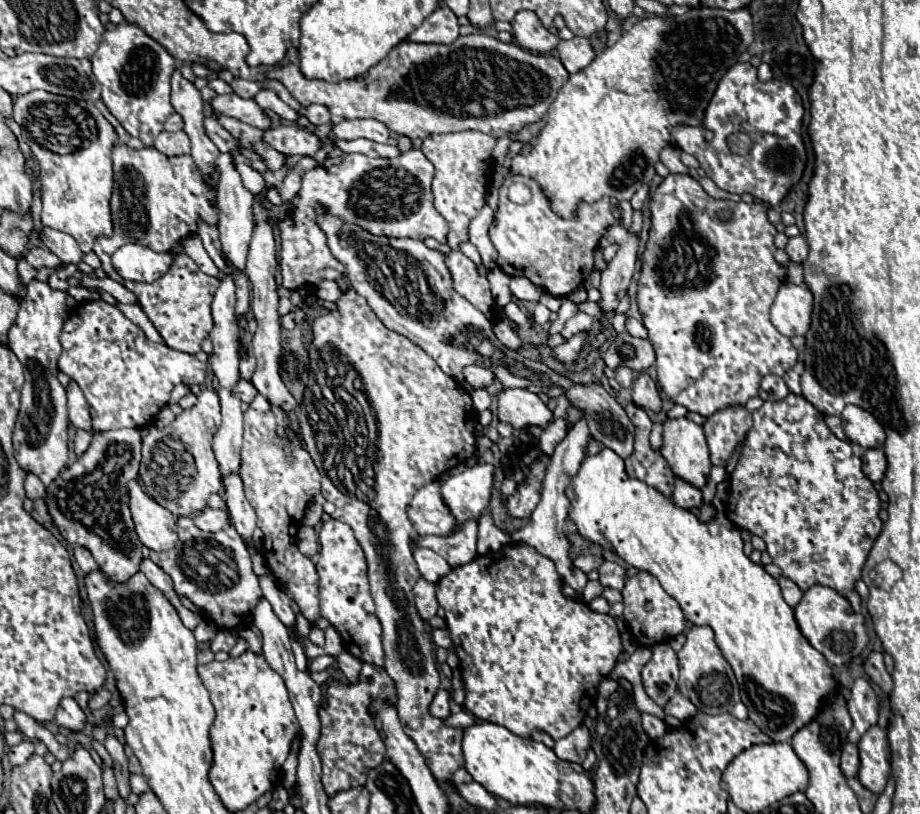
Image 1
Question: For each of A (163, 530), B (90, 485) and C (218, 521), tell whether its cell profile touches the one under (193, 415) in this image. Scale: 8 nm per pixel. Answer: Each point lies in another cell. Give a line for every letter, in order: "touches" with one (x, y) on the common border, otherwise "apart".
A: touches (155, 500)
B: touches (141, 447)
C: touches (198, 512)

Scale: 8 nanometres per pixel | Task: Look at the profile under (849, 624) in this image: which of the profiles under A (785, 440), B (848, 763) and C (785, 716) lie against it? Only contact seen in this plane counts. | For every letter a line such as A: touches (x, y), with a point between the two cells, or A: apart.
A: touches (826, 586)
B: apart
C: touches (808, 640)

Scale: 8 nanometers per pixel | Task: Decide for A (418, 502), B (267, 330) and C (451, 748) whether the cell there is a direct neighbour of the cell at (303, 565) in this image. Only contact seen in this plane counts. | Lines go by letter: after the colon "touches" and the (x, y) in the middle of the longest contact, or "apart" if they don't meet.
A: apart
B: touches (281, 408)
C: touches (313, 462)

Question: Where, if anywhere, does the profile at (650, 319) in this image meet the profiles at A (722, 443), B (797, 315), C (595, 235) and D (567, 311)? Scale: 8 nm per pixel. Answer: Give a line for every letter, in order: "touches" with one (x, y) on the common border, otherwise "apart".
A: touches (725, 408)
B: touches (769, 314)
C: apart
D: apart

